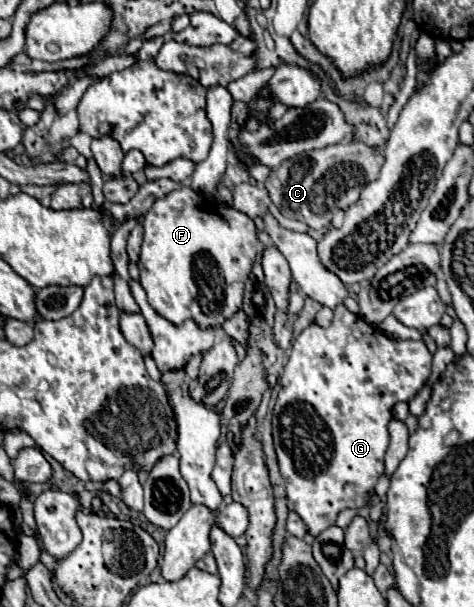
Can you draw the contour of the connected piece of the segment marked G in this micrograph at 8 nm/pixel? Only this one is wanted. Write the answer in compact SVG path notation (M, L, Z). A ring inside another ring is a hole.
M338 304L338 308L334 308L334 318L330 322L328 328L320 328L316 324L310 324L292 344L290 350L290 360L286 364L286 370L280 378L282 390L278 394L274 412L272 412L272 434L274 434L274 448L278 454L278 464L280 464L280 474L286 480L286 496L288 496L288 508L294 510L308 526L308 532L312 536L318 536L320 532L324 532L328 526L334 524L336 516L340 510L344 508L362 508L368 504L368 498L378 482L378 478L384 472L384 452L388 448L390 442L390 432L388 432L388 424L392 422L392 408L396 402L410 402L416 398L416 394L422 390L424 382L430 376L430 364L432 364L432 354L426 348L424 342L414 342L414 340L392 340L388 338L384 332L368 326L358 314L352 314L344 304Z

